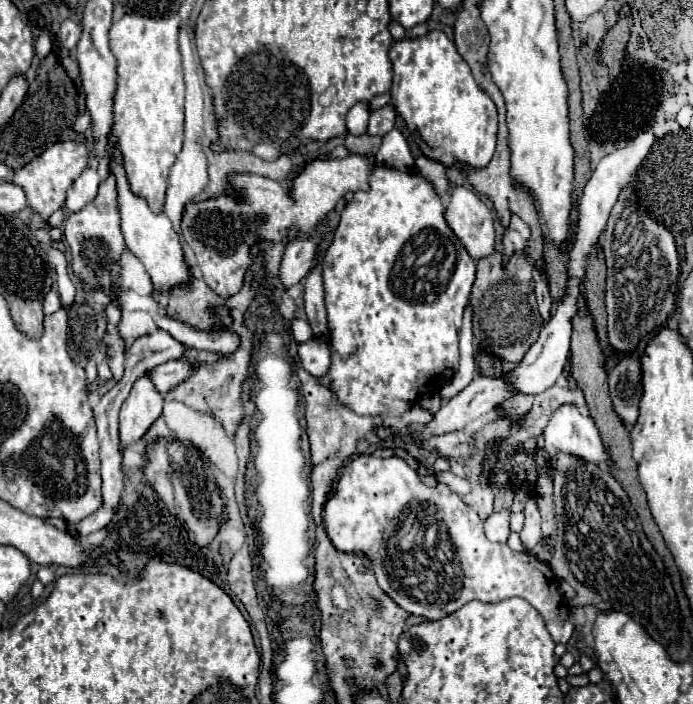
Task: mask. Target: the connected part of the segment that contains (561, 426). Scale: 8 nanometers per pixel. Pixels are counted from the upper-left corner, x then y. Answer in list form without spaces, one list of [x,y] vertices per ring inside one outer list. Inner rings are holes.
[[[564,404],[560,406],[552,420],[548,422],[546,430],[544,430],[544,448],[550,456],[556,456],[556,454],[572,454],[572,456],[578,456],[578,458],[584,458],[592,464],[598,464],[600,468],[608,468],[608,452],[604,452],[604,444],[600,440],[600,434],[594,426],[594,422],[586,416],[580,414],[580,410],[576,406],[570,406],[570,404]]]

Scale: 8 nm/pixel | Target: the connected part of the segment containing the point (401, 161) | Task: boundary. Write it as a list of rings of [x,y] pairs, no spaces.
[[[394,128],[382,138],[382,146],[376,152],[376,164],[384,164],[396,170],[412,170],[414,168],[414,156],[408,148],[408,142],[404,136]]]

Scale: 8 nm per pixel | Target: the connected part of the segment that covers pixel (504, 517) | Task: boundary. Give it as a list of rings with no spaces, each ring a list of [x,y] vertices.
[[[510,510],[494,512],[484,520],[484,530],[490,542],[506,542],[510,536]]]

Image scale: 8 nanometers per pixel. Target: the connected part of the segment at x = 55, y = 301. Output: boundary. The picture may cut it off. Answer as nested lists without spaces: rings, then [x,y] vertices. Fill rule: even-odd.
[[[48,292],[46,298],[44,298],[44,314],[54,314],[60,308],[62,308],[60,296],[56,292]]]

